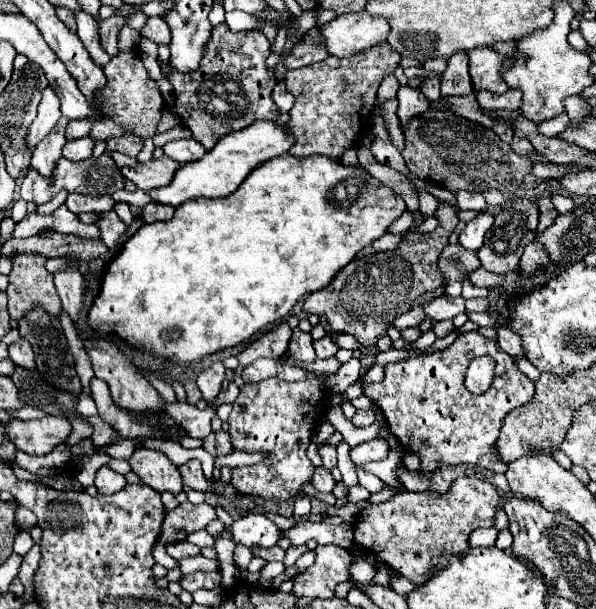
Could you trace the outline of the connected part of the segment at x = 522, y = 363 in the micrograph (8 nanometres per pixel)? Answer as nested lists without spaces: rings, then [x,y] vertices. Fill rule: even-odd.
[[[524,356],[521,358],[514,357],[518,368],[533,382],[539,379],[540,372]]]

